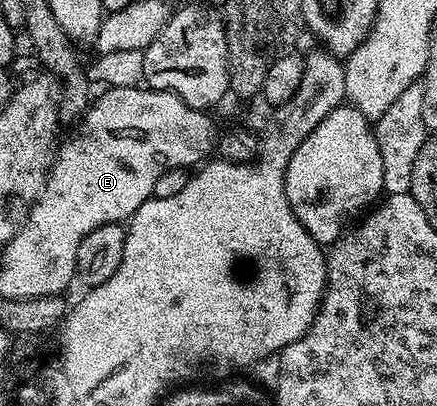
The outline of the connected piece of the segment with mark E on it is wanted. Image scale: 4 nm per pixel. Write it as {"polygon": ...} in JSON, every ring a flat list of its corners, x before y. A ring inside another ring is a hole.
{"polygon":[[112,86,105,91,107,94,99,98,97,95,96,101,81,115,82,127,78,134,57,147,50,173,54,182,62,182,62,194,66,194,66,202,62,202,62,206,66,206,66,210,70,210,70,206,74,206,74,210,82,210,82,214,86,214,86,230,89,232,105,222,122,224,133,218,140,204,152,197,156,180,160,180,164,171,181,166,193,167,194,134,206,134,210,130,210,122,205,118,207,115,201,110,193,110,178,95,139,86]]}

